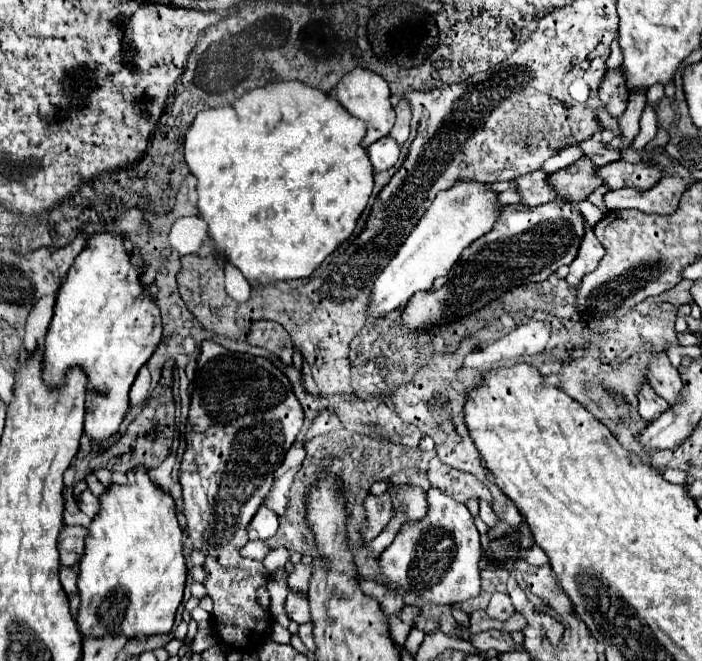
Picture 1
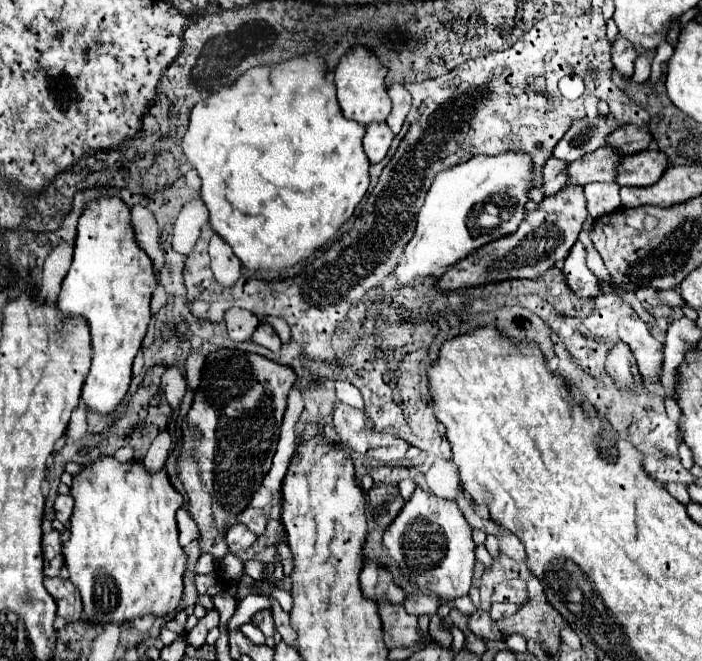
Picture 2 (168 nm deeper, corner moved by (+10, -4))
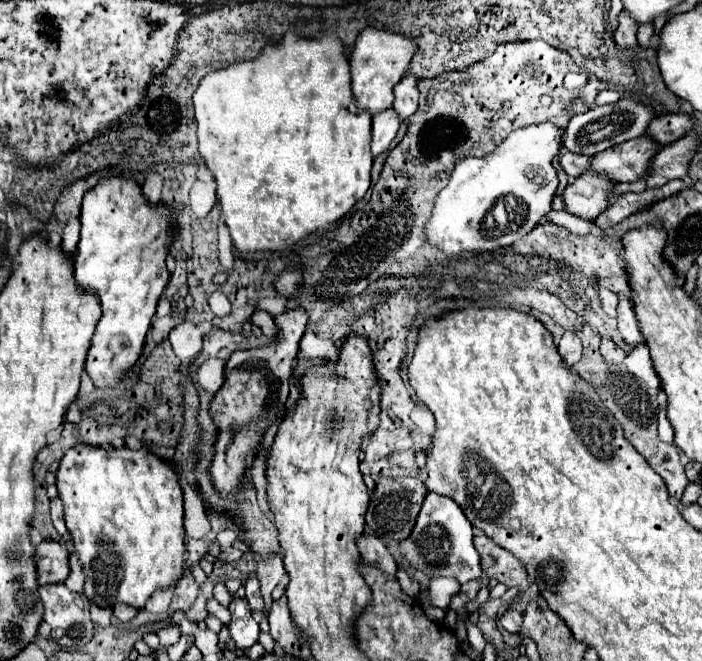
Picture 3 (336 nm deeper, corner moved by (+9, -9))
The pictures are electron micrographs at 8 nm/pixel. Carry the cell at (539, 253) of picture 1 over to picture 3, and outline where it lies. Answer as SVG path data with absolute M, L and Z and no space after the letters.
M584 172L580 178L572 180L564 194L564 210L580 216L584 220L596 220L608 206L608 194L614 182L606 180L606 176L596 176L592 172Z

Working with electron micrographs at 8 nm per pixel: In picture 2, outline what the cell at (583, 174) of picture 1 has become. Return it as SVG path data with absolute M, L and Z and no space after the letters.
M601 147L589 155L583 155L581 159L569 163L569 183L587 185L593 181L615 181L617 165L621 163L621 159L623 155L613 147Z

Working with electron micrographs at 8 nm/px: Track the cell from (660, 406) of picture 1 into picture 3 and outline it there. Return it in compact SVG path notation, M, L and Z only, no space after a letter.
M602 340L600 352L608 364L622 364L626 358L626 352L622 348L618 348L612 340Z

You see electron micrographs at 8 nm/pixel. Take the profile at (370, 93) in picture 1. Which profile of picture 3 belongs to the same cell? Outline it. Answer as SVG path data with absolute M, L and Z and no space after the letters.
M364 28L350 52L350 74L352 74L352 96L354 96L354 102L350 104L350 112L354 114L370 112L374 116L390 108L394 102L392 88L404 76L414 50L416 46L404 36L376 30L376 28Z

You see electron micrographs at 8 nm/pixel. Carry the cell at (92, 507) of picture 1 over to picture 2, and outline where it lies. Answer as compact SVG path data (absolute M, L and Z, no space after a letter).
M59 495L55 501L55 517L63 523L69 525L69 517L73 511L73 497L71 495Z

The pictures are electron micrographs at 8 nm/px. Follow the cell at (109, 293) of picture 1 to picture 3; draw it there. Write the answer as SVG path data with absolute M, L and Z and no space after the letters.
M102 178L92 190L86 192L82 202L80 222L82 222L82 232L80 232L78 250L74 254L74 278L82 290L94 292L102 306L102 318L92 338L85 369L88 376L92 378L94 386L112 388L124 380L124 376L140 358L144 336L156 312L158 298L162 296L166 282L170 278L166 268L166 254L170 250L170 240L172 240L172 232L170 232L172 214L168 208L148 206L136 182L126 178Z

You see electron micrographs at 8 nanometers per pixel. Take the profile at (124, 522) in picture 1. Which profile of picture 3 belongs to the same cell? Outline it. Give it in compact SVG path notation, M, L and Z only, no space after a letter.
M74 446L60 462L56 486L64 504L66 528L86 574L84 594L92 602L100 608L114 608L114 604L122 602L142 610L156 590L174 588L178 584L184 576L184 500L176 472L168 462L160 460L148 448L130 450L126 446L106 452L104 448Z

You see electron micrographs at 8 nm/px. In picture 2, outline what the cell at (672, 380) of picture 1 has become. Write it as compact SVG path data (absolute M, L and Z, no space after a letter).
M621 317L617 335L631 347L639 365L639 373L645 377L647 385L659 383L663 363L663 353L659 351L661 343L651 337L645 321L639 321L639 317Z

